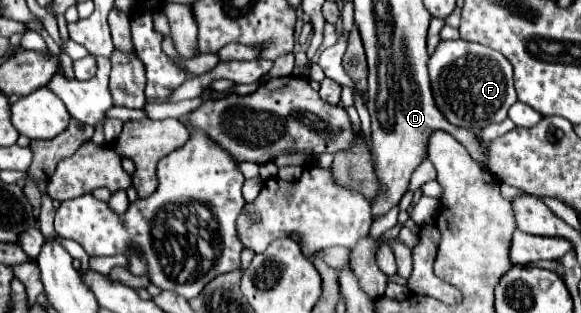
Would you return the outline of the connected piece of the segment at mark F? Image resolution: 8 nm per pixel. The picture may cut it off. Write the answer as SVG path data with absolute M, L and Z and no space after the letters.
M442 40L428 60L428 72L430 72L436 106L444 114L444 118L448 118L448 122L452 122L454 126L464 126L468 130L480 132L492 122L502 122L508 114L508 108L516 102L516 90L512 82L512 64L500 52L488 46L468 42L468 40Z

